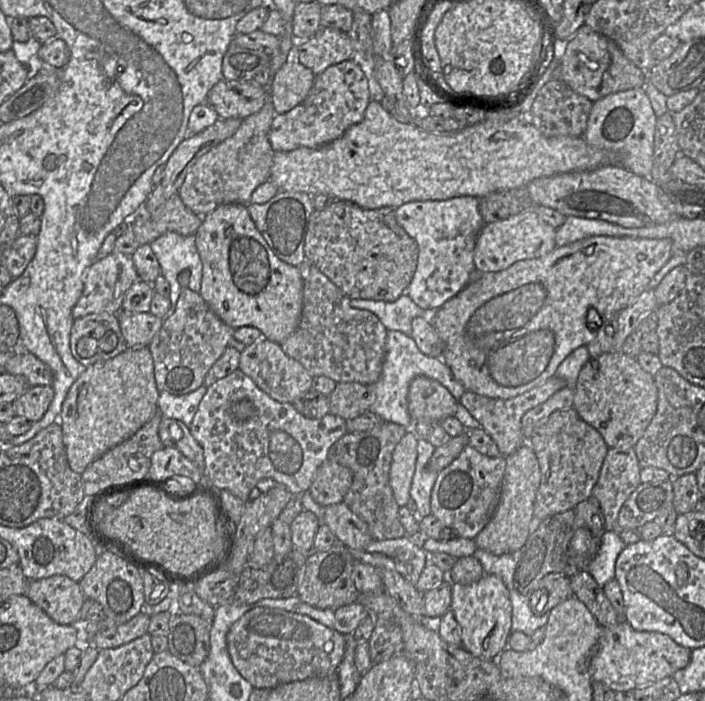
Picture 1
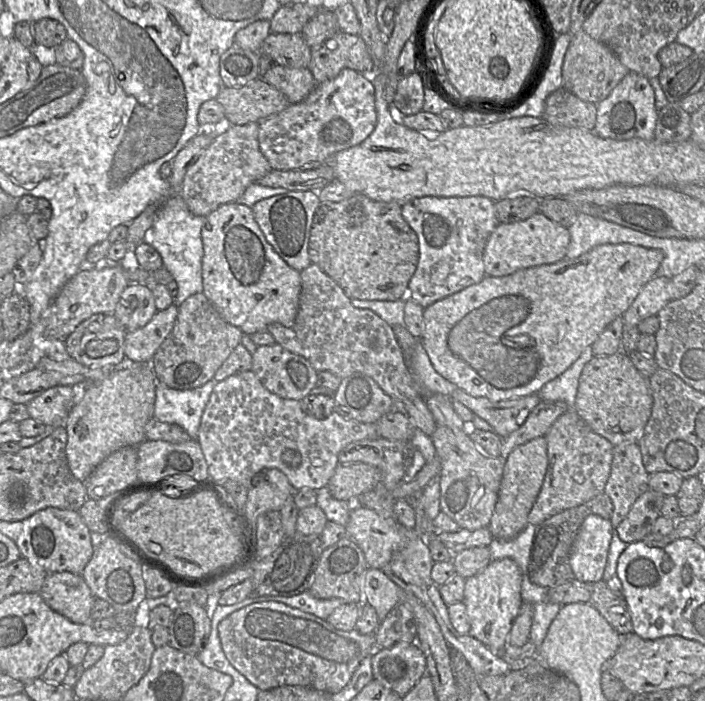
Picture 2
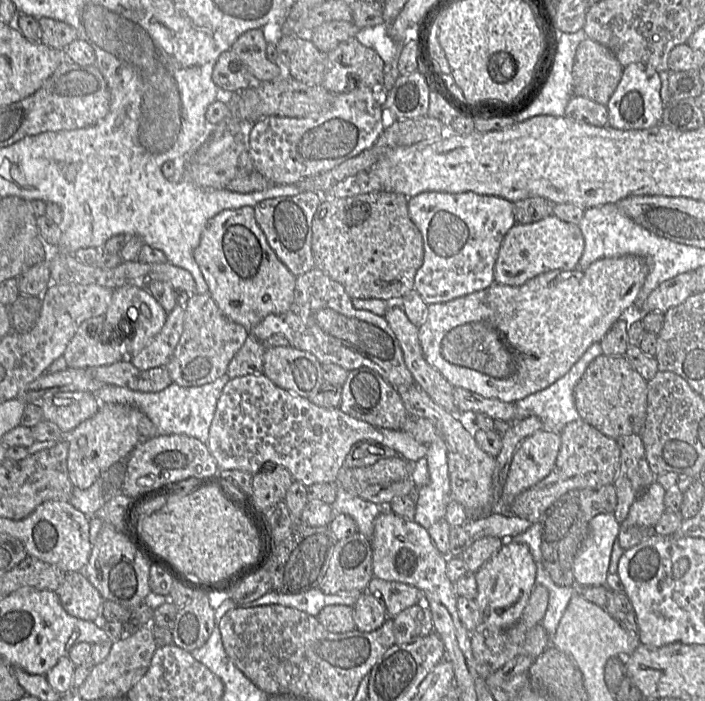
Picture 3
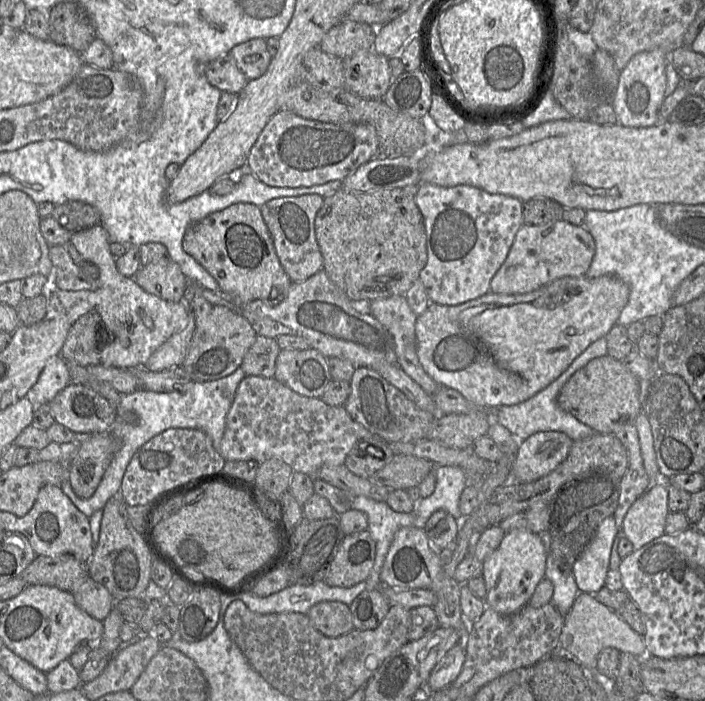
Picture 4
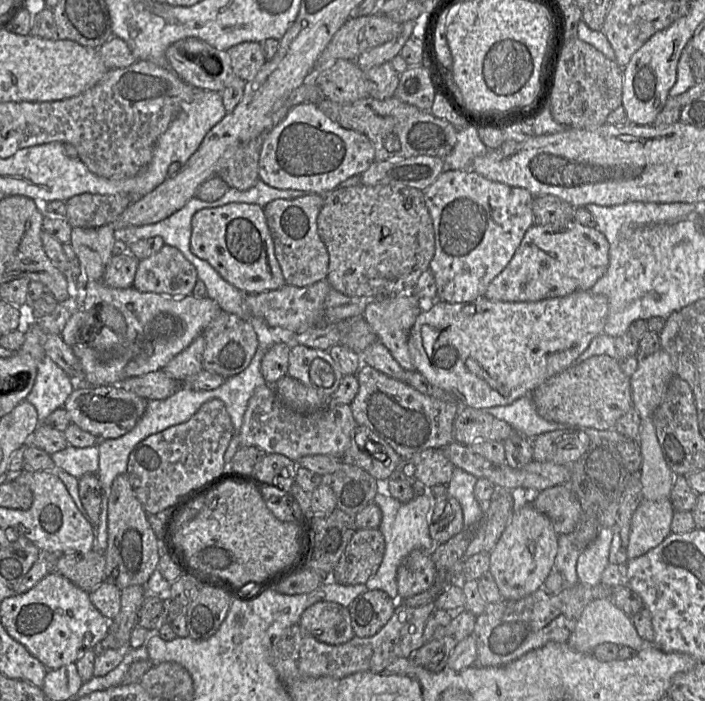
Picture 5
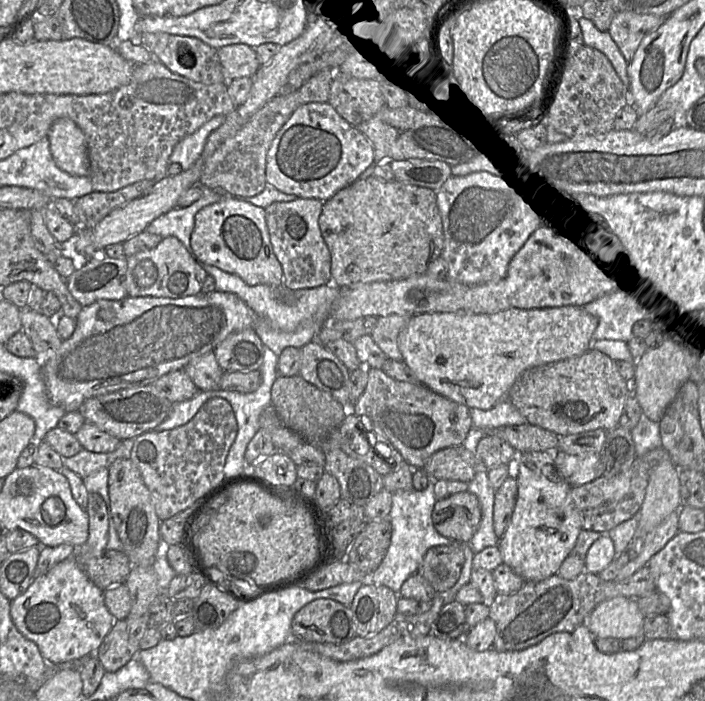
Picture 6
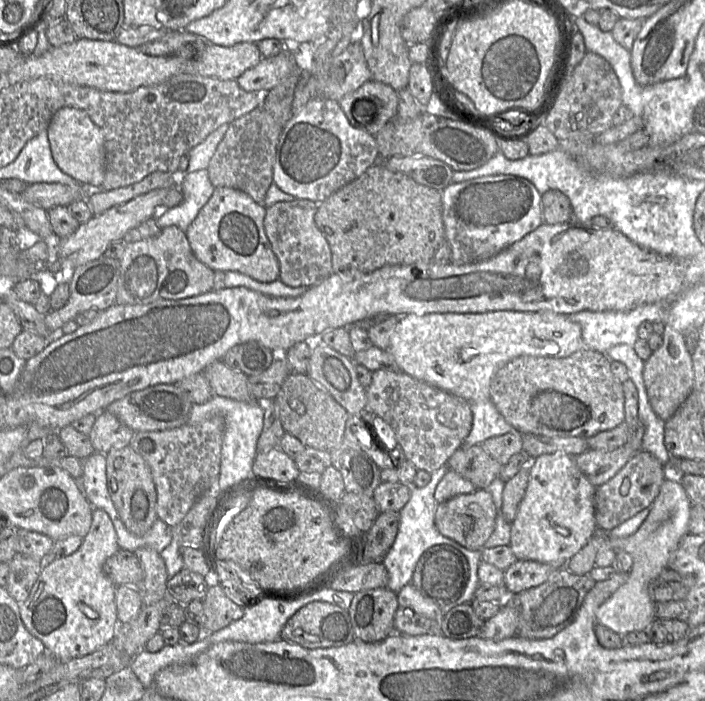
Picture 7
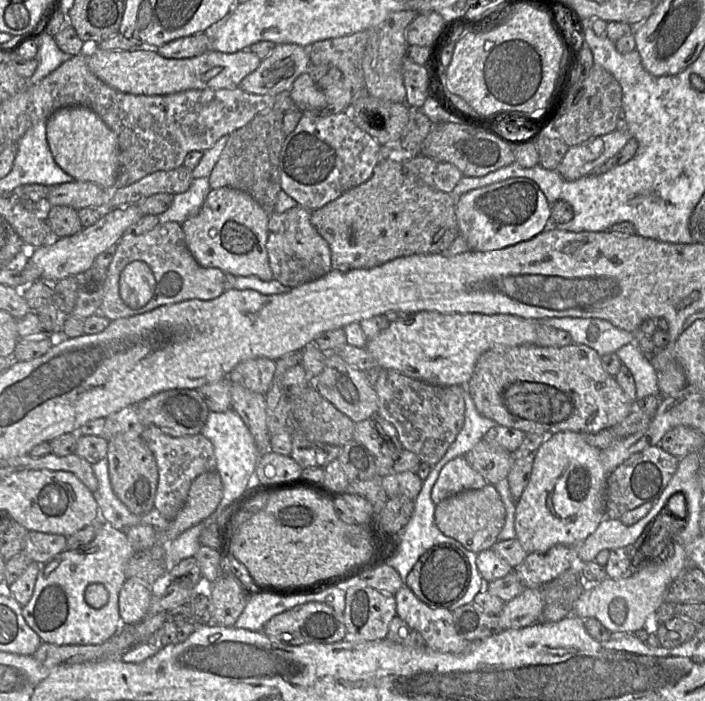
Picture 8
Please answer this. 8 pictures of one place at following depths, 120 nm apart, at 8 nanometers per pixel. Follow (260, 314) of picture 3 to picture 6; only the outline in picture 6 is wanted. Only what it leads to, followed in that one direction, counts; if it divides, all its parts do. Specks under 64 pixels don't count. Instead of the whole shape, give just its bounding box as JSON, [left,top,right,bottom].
[190,195,283,287]

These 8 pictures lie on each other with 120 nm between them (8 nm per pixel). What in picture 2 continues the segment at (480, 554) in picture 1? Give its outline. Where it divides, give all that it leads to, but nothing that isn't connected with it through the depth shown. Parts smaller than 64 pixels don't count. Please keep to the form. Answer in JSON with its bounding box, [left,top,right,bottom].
[488,522,536,575]

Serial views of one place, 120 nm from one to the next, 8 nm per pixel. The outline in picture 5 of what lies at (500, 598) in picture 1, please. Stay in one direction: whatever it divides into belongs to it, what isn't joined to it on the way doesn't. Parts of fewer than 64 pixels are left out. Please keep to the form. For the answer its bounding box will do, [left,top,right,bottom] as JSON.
[489,503,558,600]

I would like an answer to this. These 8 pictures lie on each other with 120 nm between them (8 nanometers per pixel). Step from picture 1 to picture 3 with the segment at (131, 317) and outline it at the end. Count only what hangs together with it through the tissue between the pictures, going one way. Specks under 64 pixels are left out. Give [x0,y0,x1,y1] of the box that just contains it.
[130,303,185,370]

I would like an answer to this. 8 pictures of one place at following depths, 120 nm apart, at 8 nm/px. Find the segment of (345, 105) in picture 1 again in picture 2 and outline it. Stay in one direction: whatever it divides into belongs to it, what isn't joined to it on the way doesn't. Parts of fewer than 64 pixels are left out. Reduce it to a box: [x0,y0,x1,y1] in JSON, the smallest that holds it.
[258,68,377,171]

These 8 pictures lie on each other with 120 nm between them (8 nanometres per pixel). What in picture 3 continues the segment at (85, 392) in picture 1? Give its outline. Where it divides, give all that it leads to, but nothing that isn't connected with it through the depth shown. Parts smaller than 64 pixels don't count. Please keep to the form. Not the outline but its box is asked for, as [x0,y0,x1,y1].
[66,403,140,489]

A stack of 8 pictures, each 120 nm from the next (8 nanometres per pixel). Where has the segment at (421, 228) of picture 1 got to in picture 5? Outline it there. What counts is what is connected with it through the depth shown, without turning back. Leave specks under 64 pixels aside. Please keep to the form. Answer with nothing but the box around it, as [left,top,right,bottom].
[423,170,534,303]

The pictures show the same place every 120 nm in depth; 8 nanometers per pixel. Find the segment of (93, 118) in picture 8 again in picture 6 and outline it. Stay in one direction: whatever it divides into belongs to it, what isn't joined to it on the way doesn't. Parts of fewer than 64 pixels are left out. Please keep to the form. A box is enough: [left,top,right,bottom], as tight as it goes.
[48,118,90,176]

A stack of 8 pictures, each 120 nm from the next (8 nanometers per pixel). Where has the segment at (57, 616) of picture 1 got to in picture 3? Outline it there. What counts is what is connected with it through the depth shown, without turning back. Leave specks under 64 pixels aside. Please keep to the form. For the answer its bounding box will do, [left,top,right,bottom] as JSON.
[55,572,105,621]

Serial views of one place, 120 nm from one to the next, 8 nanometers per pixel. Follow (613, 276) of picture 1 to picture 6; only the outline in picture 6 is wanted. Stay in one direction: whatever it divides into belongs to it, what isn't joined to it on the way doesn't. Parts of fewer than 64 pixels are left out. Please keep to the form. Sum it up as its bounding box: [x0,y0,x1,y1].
[398,306,598,410]

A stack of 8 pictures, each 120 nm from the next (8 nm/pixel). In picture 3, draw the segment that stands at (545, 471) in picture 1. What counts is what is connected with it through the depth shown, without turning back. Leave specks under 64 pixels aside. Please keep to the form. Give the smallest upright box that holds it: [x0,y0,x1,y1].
[509,422,620,523]

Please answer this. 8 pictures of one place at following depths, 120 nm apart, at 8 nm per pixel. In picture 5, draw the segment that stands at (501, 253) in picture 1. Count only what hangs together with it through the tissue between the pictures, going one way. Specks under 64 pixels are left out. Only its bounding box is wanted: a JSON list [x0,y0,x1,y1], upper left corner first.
[483,220,609,302]

